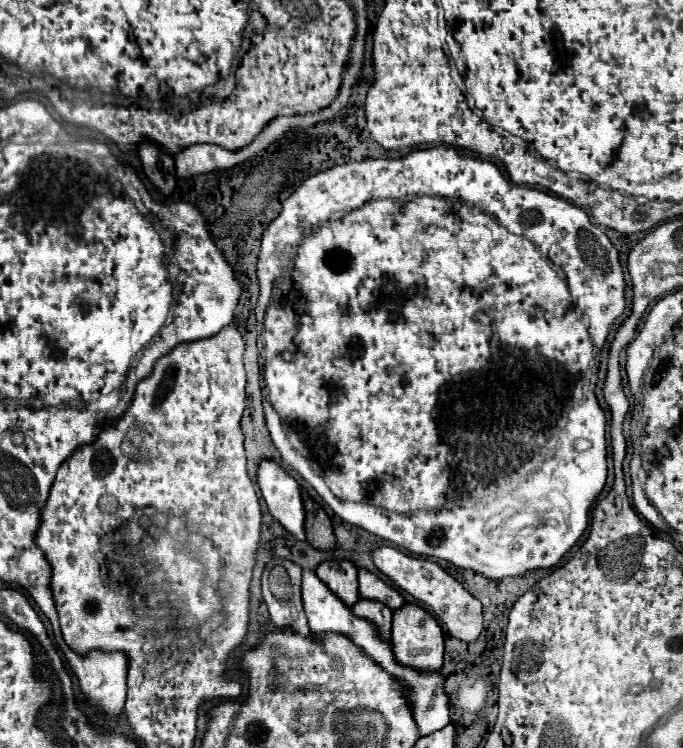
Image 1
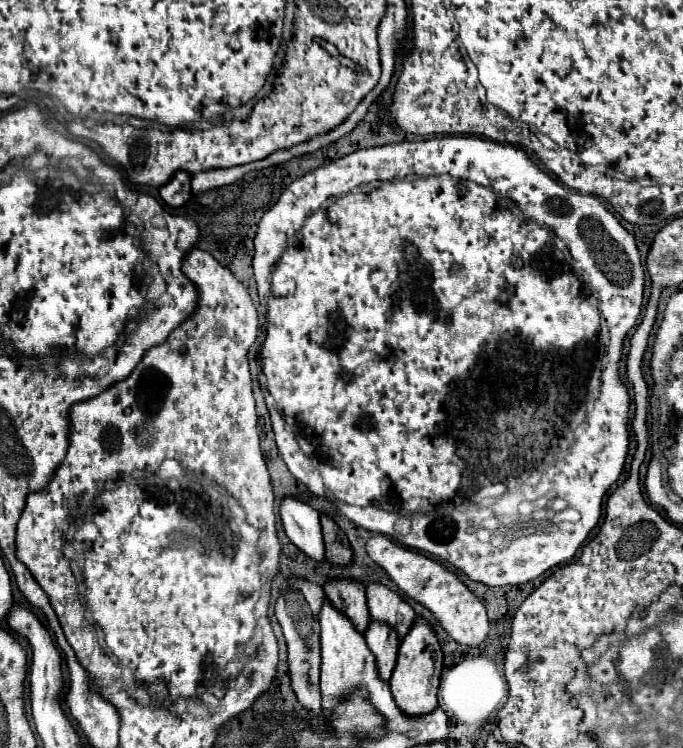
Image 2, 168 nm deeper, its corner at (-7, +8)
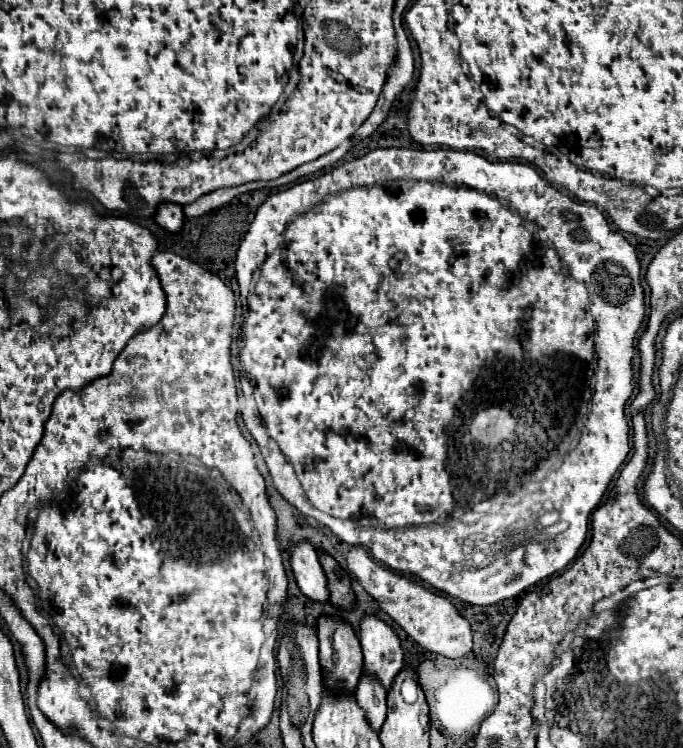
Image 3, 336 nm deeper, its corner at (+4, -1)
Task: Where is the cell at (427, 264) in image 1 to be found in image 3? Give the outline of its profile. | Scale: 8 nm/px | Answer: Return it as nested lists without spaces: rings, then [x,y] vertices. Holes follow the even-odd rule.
[[[378,148],[378,150],[368,152],[368,154],[362,156],[362,158],[344,162],[344,164],[332,168],[330,172],[318,176],[318,178],[304,180],[304,182],[300,182],[300,184],[294,184],[294,186],[286,188],[286,190],[280,190],[280,192],[268,196],[268,200],[258,208],[258,212],[256,212],[252,224],[250,224],[250,230],[246,232],[246,236],[244,236],[240,248],[238,248],[238,254],[236,254],[236,280],[238,280],[238,284],[240,284],[240,302],[243,316],[245,317],[248,314],[248,316],[244,318],[244,328],[242,328],[244,344],[241,344],[241,348],[238,352],[240,362],[233,365],[236,388],[238,389],[238,393],[244,398],[240,379],[241,377],[245,377],[250,381],[252,386],[254,386],[254,398],[256,398],[256,402],[254,402],[252,396],[248,396],[248,400],[244,398],[244,402],[238,402],[236,420],[238,415],[241,414],[244,422],[246,422],[244,436],[250,440],[252,454],[254,454],[254,462],[264,461],[264,463],[256,463],[254,464],[254,468],[250,468],[250,470],[248,470],[248,468],[246,468],[246,470],[236,470],[237,479],[235,479],[236,481],[234,482],[252,482],[252,472],[260,472],[260,476],[264,478],[264,484],[266,484],[266,481],[274,480],[274,486],[278,488],[278,492],[280,492],[292,506],[296,506],[302,514],[312,516],[312,518],[316,518],[320,524],[328,526],[342,542],[352,544],[352,546],[364,546],[364,548],[368,548],[368,550],[372,552],[372,556],[374,556],[376,560],[380,560],[382,564],[390,566],[390,568],[392,568],[391,570],[415,576],[419,578],[420,581],[430,584],[430,586],[434,586],[434,588],[438,588],[438,590],[442,590],[442,592],[446,592],[446,594],[450,594],[450,596],[454,596],[454,598],[460,598],[462,602],[474,604],[474,606],[490,606],[490,604],[498,604],[498,602],[502,602],[502,600],[506,600],[506,598],[514,598],[514,596],[518,596],[520,592],[524,592],[528,586],[532,586],[532,584],[536,584],[536,582],[540,582],[540,580],[544,580],[544,578],[548,578],[548,576],[552,576],[552,574],[562,572],[562,570],[574,560],[574,556],[578,554],[580,546],[582,546],[584,540],[586,540],[590,512],[600,504],[600,498],[602,498],[602,494],[606,492],[606,486],[610,484],[610,480],[614,478],[614,474],[618,472],[618,468],[622,466],[622,462],[626,460],[626,456],[628,456],[628,452],[630,452],[630,446],[628,446],[628,422],[626,422],[626,418],[624,418],[624,404],[626,404],[626,400],[632,396],[632,390],[634,390],[634,388],[632,388],[632,364],[630,364],[630,362],[632,362],[632,354],[634,354],[634,340],[636,340],[636,334],[638,334],[640,324],[642,324],[642,318],[644,318],[644,290],[642,290],[642,286],[640,286],[640,264],[638,264],[638,258],[636,258],[636,250],[634,250],[634,246],[630,246],[630,244],[626,242],[626,238],[624,238],[620,232],[616,232],[616,230],[610,228],[610,224],[606,222],[604,214],[602,214],[596,206],[568,198],[566,194],[562,194],[562,192],[558,192],[556,188],[552,188],[546,180],[542,180],[542,178],[538,176],[538,172],[536,172],[532,166],[522,164],[522,162],[508,162],[508,160],[506,160],[506,162],[490,162],[490,160],[486,160],[484,156],[480,156],[480,154],[476,154],[476,152],[470,152],[470,150],[458,152],[458,150],[448,150],[448,148],[436,148],[436,150],[408,150],[408,148],[384,148],[384,150],[382,150],[382,148]],[[382,180],[385,181],[382,182]],[[372,184],[374,184],[374,186],[372,186]],[[348,188],[350,188],[350,190],[348,190]],[[472,188],[476,188],[478,192],[472,190]],[[342,190],[348,190],[348,192],[342,192]],[[336,192],[338,192],[338,194],[336,194]],[[484,192],[488,192],[488,194],[484,194]],[[330,194],[336,194],[336,196],[330,196]],[[326,196],[328,196],[328,200],[324,200]],[[492,196],[496,196],[496,198],[492,198]],[[322,200],[324,200],[324,204],[320,204]],[[498,200],[504,200],[510,208],[516,208],[516,212],[520,212],[520,216],[524,216],[524,220],[522,220],[516,212],[512,212],[508,206],[504,206],[502,202],[498,202]],[[316,204],[318,204],[318,206],[316,206]],[[314,206],[316,206],[316,208],[314,208]],[[308,208],[312,208],[312,210],[306,212]],[[304,212],[306,212],[306,214],[304,214]],[[300,214],[304,214],[304,216],[300,216]],[[296,216],[300,216],[300,218],[296,218]],[[294,218],[296,218],[296,220],[294,220]],[[290,220],[294,220],[294,222],[290,224]],[[526,220],[532,220],[534,224],[530,224],[530,222],[526,222]],[[288,224],[290,224],[290,226],[288,226]],[[286,226],[288,226],[288,228],[286,228]],[[284,228],[286,228],[286,232],[284,232]],[[280,236],[282,236],[282,244],[280,244]],[[538,244],[540,244],[540,250],[538,250]],[[548,246],[554,247],[556,250],[552,250],[552,248],[548,248]],[[272,252],[274,252],[274,254],[272,254]],[[270,254],[272,254],[272,256],[270,256]],[[266,258],[268,258],[268,260],[266,260]],[[264,260],[266,260],[266,262],[264,262]],[[560,260],[562,262],[560,262]],[[262,262],[264,262],[264,264],[262,264]],[[538,262],[540,262],[540,272],[538,272]],[[564,268],[567,269],[570,274],[568,274]],[[554,272],[556,272],[556,274],[554,274]],[[602,274],[604,274],[604,278],[602,278]],[[574,278],[576,278],[576,280],[574,280]],[[578,280],[580,280],[580,282],[578,282]],[[582,282],[584,282],[586,286],[584,286]],[[586,288],[588,288],[588,292],[586,292]],[[248,294],[250,294],[250,298],[248,298]],[[538,306],[540,306],[540,310],[534,310],[534,308],[538,308]],[[518,322],[520,322],[520,328],[518,328]],[[592,336],[594,342],[592,342]],[[594,345],[596,356],[594,356]],[[242,356],[244,356],[244,362],[241,363]],[[594,362],[596,362],[595,374]],[[592,376],[594,376],[593,384]],[[590,384],[592,384],[592,386],[590,386]],[[586,388],[590,388],[590,390],[588,390],[588,396],[584,396]],[[592,390],[594,390],[594,392],[592,392]],[[582,398],[584,398],[584,406],[582,406]],[[520,404],[522,404],[522,408],[520,408]],[[256,406],[258,406],[258,412],[260,412],[260,416],[262,416],[262,420],[264,420],[268,432],[266,432],[266,428],[264,428],[264,424],[262,424],[262,420],[260,420],[260,416],[258,416],[258,412],[256,412]],[[490,406],[502,406],[502,408],[490,408]],[[506,408],[512,408],[512,412],[508,412]],[[580,408],[584,410],[584,412],[582,412],[582,420],[578,420]],[[480,410],[484,410],[484,412],[480,412]],[[514,410],[516,410],[516,414],[514,414]],[[476,412],[478,412],[478,414],[476,414]],[[474,414],[476,414],[476,416],[474,416]],[[472,416],[474,416],[474,418],[472,418]],[[470,422],[472,422],[472,424],[470,424]],[[468,424],[470,424],[470,426],[468,426]],[[584,424],[586,424],[586,426],[584,426]],[[582,430],[584,430],[584,432],[582,432]],[[512,432],[516,432],[514,446],[484,448],[484,444],[502,444],[502,440],[512,440]],[[268,434],[270,434],[276,442],[274,442]],[[255,440],[258,440],[258,444]],[[276,444],[278,444],[280,448],[276,448]],[[260,450],[262,450],[262,454]],[[280,450],[282,450],[284,454],[282,454]],[[262,456],[264,456],[264,459]],[[286,458],[288,458],[292,464],[288,464]],[[562,458],[564,458],[564,462],[562,462]],[[292,466],[294,466],[294,468],[292,468]],[[294,470],[296,470],[296,472],[294,472]],[[296,474],[298,474],[298,480],[296,480]],[[300,482],[302,482],[302,488],[304,488],[304,490],[300,488]],[[516,490],[518,490],[518,492],[516,492]],[[304,492],[306,492],[308,498],[304,496]],[[308,500],[314,504],[314,508],[312,508],[312,504],[308,504]],[[316,508],[320,508],[322,512],[316,510]],[[324,512],[326,512],[326,514],[324,514]],[[354,518],[362,518],[358,526],[356,526],[352,520],[340,520]],[[478,520],[480,520],[480,522],[478,522]],[[536,524],[538,524],[538,526],[536,526]],[[410,526],[414,526],[414,528],[406,528]],[[500,540],[504,540],[504,542],[500,542]]]

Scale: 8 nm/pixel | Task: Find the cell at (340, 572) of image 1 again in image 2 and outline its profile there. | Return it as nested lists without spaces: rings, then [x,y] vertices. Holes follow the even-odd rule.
[[[329,581],[325,585],[329,603],[343,613],[359,633],[365,633],[371,617],[365,603],[365,587],[355,581]]]

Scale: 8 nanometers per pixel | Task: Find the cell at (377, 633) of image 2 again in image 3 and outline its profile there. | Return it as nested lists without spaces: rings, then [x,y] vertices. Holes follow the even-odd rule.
[[[360,676],[360,688],[356,688],[356,700],[364,708],[368,722],[374,730],[380,730],[386,716],[386,690],[374,676]]]

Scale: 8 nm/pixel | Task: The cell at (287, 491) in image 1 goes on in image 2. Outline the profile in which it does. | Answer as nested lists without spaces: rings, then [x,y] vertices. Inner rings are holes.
[[[287,497],[279,507],[279,515],[291,543],[299,547],[313,561],[325,563],[325,547],[323,547],[323,535],[319,525],[319,513],[307,503]]]

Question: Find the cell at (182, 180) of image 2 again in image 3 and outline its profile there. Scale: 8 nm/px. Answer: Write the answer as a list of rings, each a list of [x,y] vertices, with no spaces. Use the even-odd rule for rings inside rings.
[[[160,204],[160,208],[154,214],[156,224],[160,224],[168,232],[178,232],[184,222],[184,212],[180,204]]]

